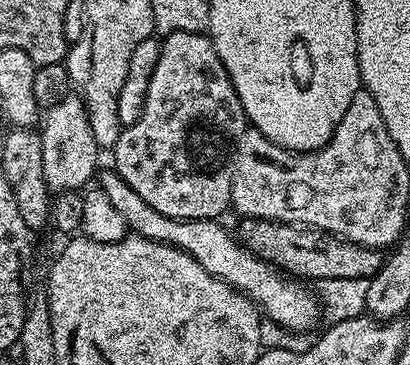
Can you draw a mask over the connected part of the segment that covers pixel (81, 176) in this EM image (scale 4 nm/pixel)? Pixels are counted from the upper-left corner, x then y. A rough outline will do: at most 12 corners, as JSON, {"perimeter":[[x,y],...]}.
{"perimeter":[[83,97],[43,114],[42,171],[53,194],[97,176]]}

